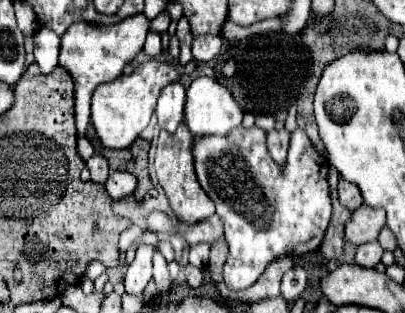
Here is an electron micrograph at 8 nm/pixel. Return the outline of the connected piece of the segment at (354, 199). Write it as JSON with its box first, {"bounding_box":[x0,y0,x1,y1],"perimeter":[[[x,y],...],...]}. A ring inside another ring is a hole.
{"bounding_box":[338,178,364,212],"perimeter":[[[340,178],[340,182],[338,182],[338,198],[340,198],[340,204],[346,206],[350,212],[356,210],[356,208],[360,208],[360,206],[364,204],[358,186],[352,184],[352,182],[346,182],[346,180],[342,180],[342,178]]]}

